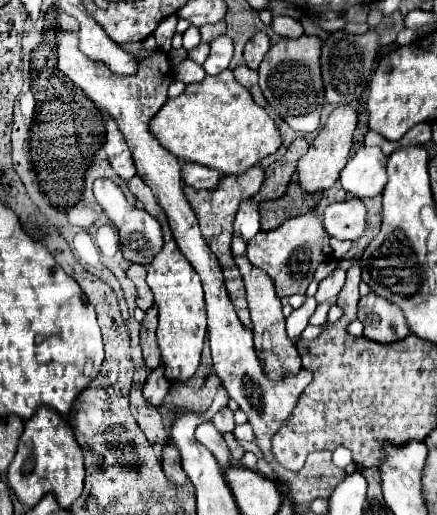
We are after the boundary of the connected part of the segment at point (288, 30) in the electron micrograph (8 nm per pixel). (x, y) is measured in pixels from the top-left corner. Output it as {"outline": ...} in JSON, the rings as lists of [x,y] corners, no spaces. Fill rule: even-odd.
{"outline":[[[274,16],[271,28],[278,36],[282,38],[298,38],[304,34],[304,28],[300,22],[296,22],[290,16]]]}

